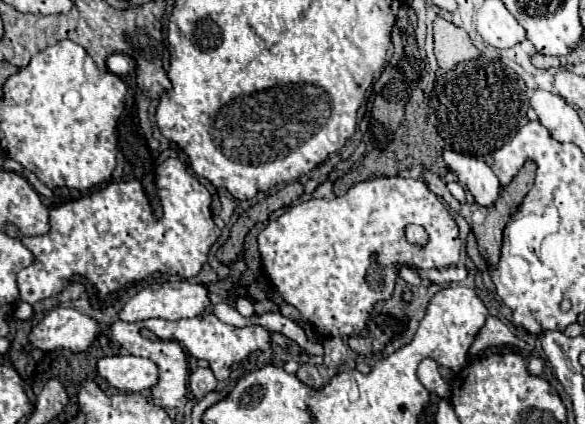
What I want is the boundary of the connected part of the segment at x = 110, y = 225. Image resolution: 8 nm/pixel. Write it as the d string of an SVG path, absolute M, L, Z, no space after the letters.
M166 159L162 165L156 167L156 187L158 187L158 197L164 205L164 219L158 219L154 215L148 195L142 187L140 179L136 179L136 177L128 179L128 181L104 185L82 199L71 200L51 208L48 233L22 239L24 247L28 247L34 255L34 263L20 269L20 273L18 273L20 299L34 305L36 301L54 297L54 285L58 289L62 289L62 287L66 287L66 281L74 275L88 279L88 283L96 289L98 301L106 301L106 297L112 297L114 293L140 283L142 279L146 279L146 275L152 275L154 271L160 271L166 275L180 275L182 279L196 277L208 261L210 247L218 241L218 237L222 233L216 227L216 223L212 221L210 193L206 187L200 185L200 181L196 177L192 177L186 171L186 167L180 159Z

